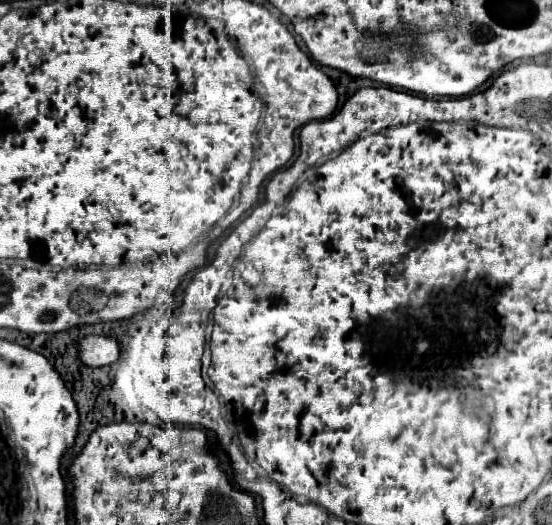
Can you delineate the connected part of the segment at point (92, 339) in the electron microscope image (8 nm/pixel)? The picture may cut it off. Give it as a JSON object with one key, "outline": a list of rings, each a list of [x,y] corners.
{"outline":[[[84,336],[76,342],[78,346],[78,358],[82,360],[84,366],[92,366],[92,368],[100,368],[106,364],[112,364],[118,360],[120,348],[118,342],[110,336]]]}

